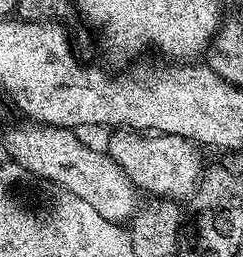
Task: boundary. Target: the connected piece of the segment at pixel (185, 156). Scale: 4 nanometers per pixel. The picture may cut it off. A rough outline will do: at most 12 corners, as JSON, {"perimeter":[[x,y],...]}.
{"perimeter":[[110,131],[106,153],[136,191],[182,203],[200,147],[176,134]]}

